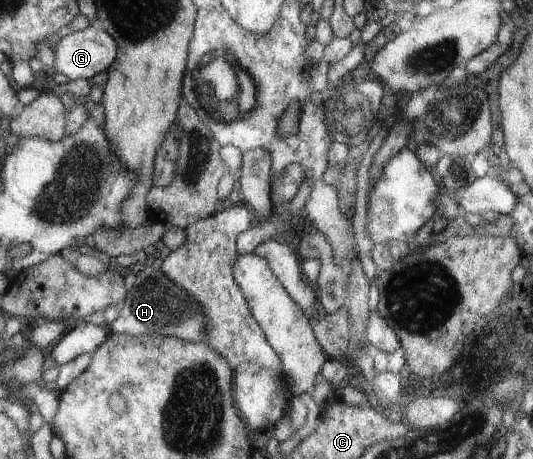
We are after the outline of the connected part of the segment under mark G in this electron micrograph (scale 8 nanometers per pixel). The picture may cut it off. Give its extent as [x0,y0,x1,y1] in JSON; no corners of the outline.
[53,23,118,80]

